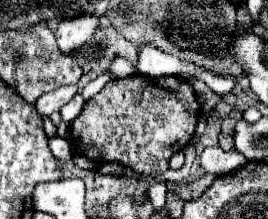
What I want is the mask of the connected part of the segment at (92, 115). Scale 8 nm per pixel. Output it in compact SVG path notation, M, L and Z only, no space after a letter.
M135 73L123 79L109 81L95 97L85 101L83 111L71 123L71 137L73 137L73 143L87 159L95 163L119 161L121 165L131 167L141 177L151 177L151 175L165 173L169 169L171 155L177 151L183 151L189 145L197 127L199 115L201 115L199 101L189 83L173 75L155 79L155 77L145 77Z

